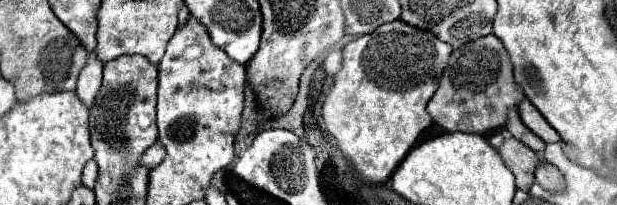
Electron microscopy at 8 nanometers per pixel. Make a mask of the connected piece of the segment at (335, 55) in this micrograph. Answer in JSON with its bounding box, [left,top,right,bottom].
[324,50,342,76]

